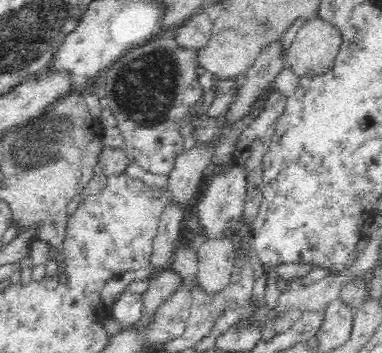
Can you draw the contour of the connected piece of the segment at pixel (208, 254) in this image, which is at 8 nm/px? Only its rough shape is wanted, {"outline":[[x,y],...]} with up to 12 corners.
{"outline":[[210,238],[197,250],[198,287],[220,294],[232,281],[233,240]]}

